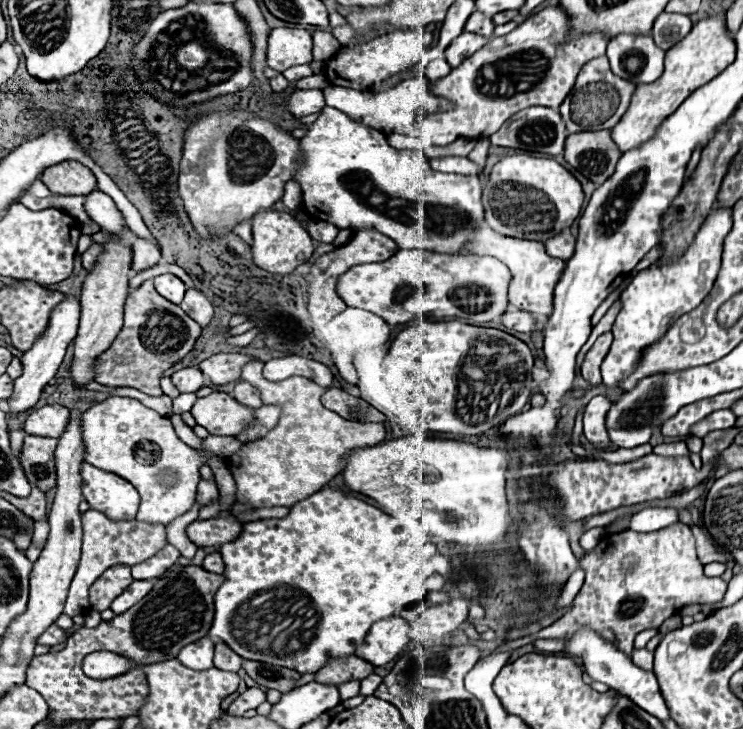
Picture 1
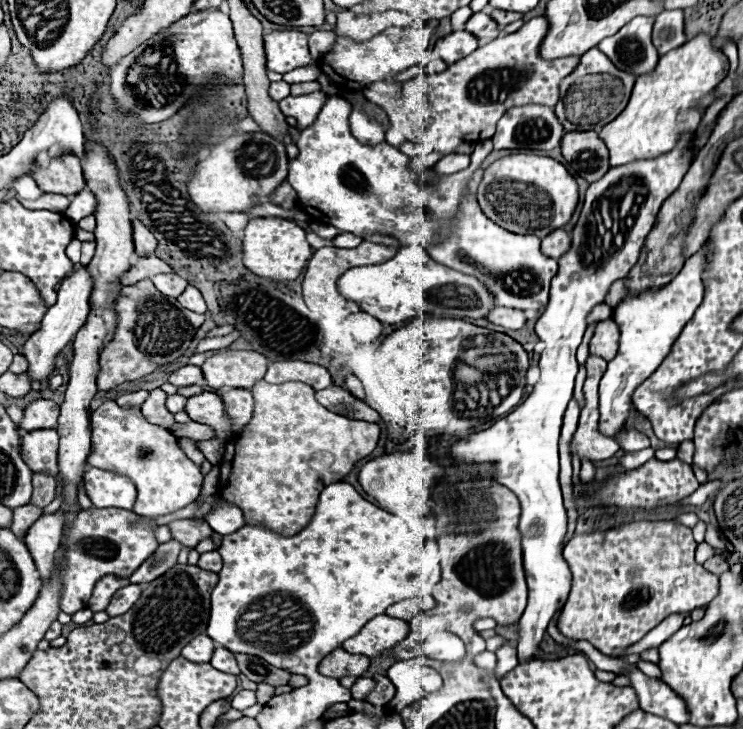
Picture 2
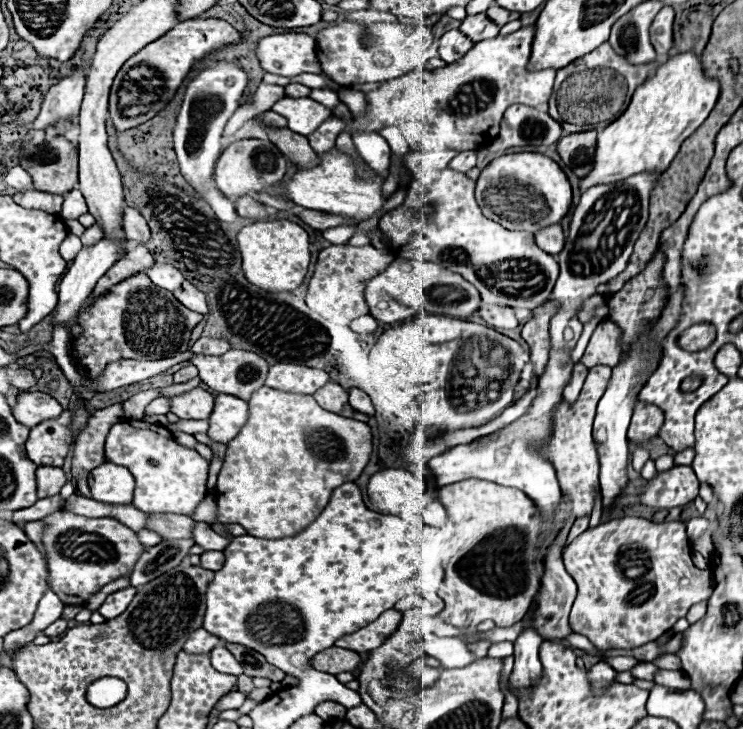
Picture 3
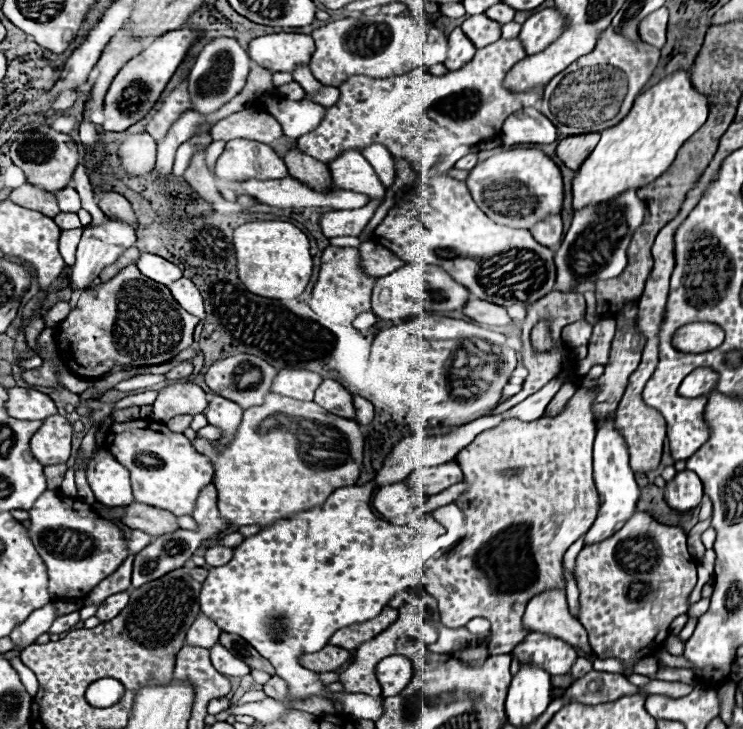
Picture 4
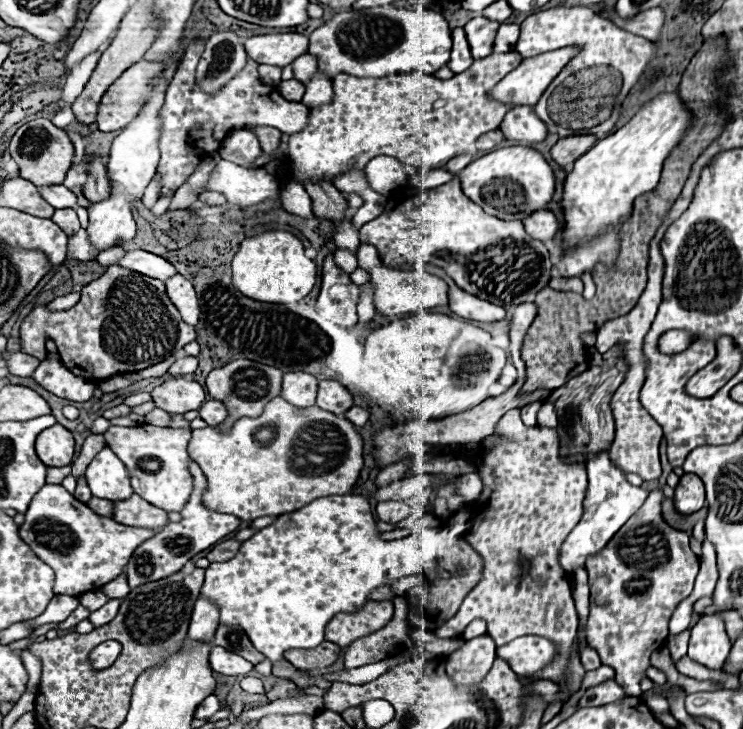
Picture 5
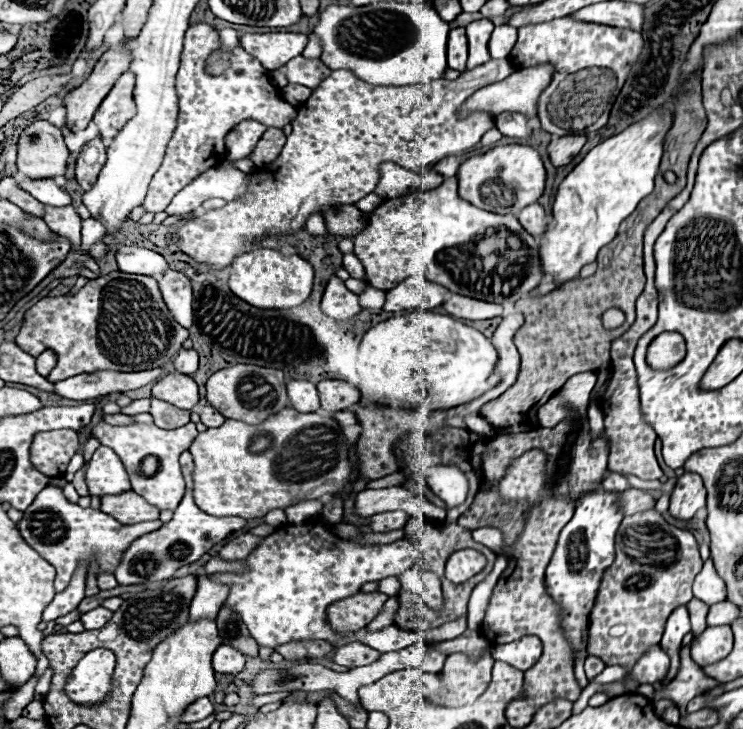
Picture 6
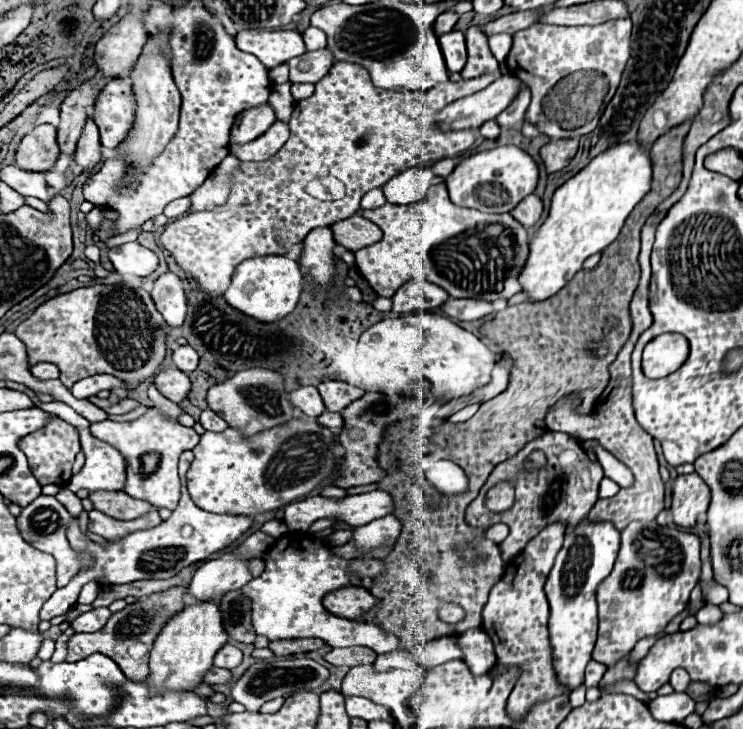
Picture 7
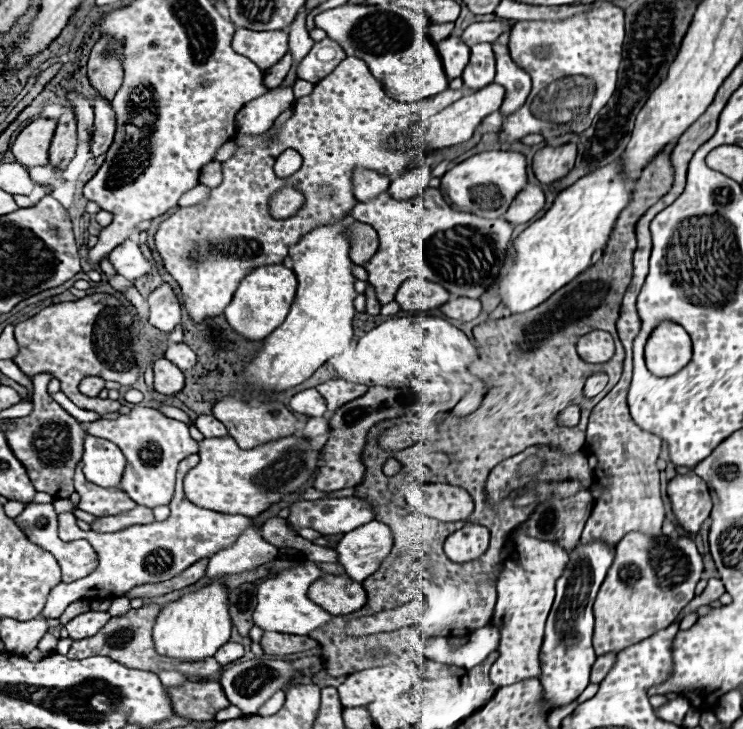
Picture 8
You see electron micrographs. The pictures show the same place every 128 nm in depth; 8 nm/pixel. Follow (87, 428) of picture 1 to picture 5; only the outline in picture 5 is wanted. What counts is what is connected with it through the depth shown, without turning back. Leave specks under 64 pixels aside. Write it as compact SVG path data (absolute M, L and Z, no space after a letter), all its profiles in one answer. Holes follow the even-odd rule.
M140 424L132 428L110 426L104 432L106 446L112 448L114 454L128 468L134 492L142 496L146 502L150 502L152 506L158 506L166 512L180 512L192 492L192 476L188 472L190 456L186 452L190 436L192 436L190 428L160 428L160 426L150 426L150 424ZM150 458L160 460L158 472L144 472L138 468L140 460L150 460Z

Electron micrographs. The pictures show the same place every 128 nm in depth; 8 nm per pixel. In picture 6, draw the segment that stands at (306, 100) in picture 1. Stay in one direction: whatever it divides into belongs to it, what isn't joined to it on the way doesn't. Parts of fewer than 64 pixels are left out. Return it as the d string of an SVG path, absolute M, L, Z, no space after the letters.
M194 24L186 30L182 62L176 74L179 102L177 127L168 144L164 162L158 168L156 178L152 178L148 196L142 202L142 208L146 212L164 212L176 192L190 184L190 180L196 180L202 176L202 172L222 164L226 156L224 138L242 120L252 118L266 126L284 128L286 122L292 122L296 118L296 108L278 96L278 90L270 82L266 68L262 68L254 56L242 52L242 48L230 50L230 64L222 76L206 74L206 60L218 48L222 48L222 42L218 40L218 30L214 26Z

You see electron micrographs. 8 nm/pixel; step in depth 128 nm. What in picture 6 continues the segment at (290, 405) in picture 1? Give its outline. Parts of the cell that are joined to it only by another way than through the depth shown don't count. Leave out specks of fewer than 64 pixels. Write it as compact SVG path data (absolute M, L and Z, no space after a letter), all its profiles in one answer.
M284 408L258 426L226 420L220 428L200 432L190 446L190 452L194 456L194 500L206 514L220 518L262 518L274 508L288 508L304 500L318 500L324 494L338 494L348 484L352 472L350 448L338 422L330 416L320 416L318 412L300 414L294 408Z

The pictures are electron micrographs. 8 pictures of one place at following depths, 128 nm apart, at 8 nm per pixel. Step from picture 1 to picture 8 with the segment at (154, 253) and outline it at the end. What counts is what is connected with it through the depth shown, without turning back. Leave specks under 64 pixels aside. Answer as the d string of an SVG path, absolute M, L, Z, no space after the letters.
M74 90L74 92L66 94L66 100L72 104L74 114L76 114L78 138L84 140L84 142L90 142L90 134L92 134L92 126L94 126L94 116L92 116L92 106L90 106L88 98Z

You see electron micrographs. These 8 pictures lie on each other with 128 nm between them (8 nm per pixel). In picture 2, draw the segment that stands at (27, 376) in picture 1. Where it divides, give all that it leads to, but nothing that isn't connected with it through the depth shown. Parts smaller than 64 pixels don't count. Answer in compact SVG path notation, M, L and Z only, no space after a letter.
M86 268L74 270L70 276L66 276L62 280L62 284L58 288L58 302L48 308L48 312L44 314L42 326L24 344L24 356L30 362L30 368L28 368L30 380L50 378L50 372L54 368L54 360L56 360L58 352L76 336L76 332L86 322L86 316L88 316L88 310L90 310L88 298L90 298L90 292L92 292L92 284L94 284L92 276Z

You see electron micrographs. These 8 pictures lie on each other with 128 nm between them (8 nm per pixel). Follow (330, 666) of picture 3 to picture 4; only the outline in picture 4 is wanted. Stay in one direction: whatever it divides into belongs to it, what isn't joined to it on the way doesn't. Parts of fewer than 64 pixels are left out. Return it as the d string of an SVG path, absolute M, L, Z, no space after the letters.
M326 646L320 652L314 654L302 654L300 656L300 664L308 670L314 672L332 672L336 668L340 668L346 660L348 660L348 650L342 650L338 646Z

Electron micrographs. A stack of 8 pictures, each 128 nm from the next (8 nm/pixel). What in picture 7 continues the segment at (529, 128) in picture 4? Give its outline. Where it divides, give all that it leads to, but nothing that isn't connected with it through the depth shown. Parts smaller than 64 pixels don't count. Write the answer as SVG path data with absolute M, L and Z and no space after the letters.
M524 86L522 92L518 92L518 100L514 100L514 104L510 104L510 108L500 112L496 116L496 122L504 128L518 128L524 120L528 104L530 104L530 90Z

